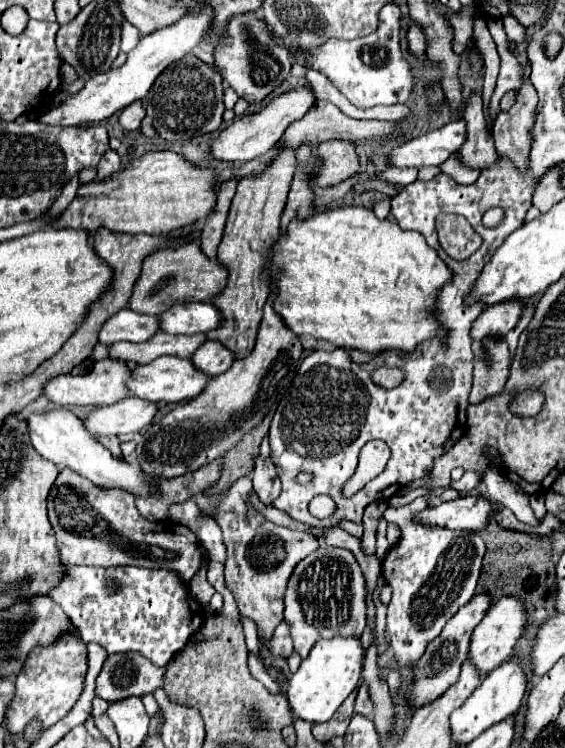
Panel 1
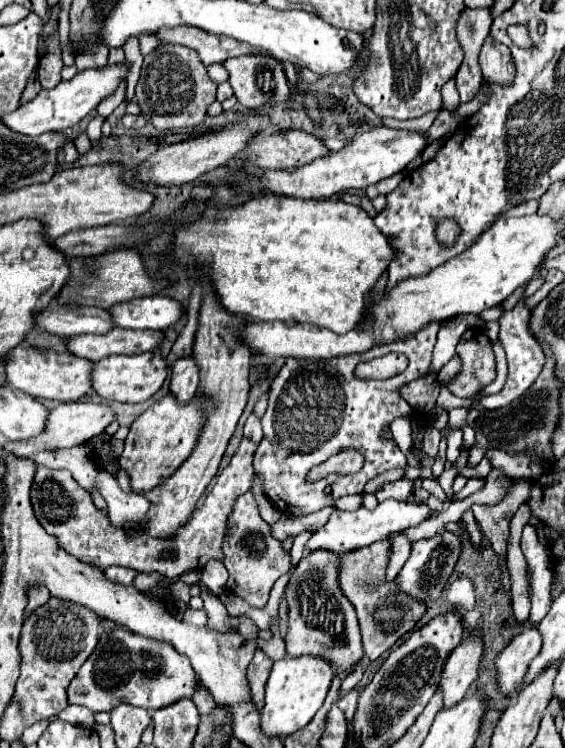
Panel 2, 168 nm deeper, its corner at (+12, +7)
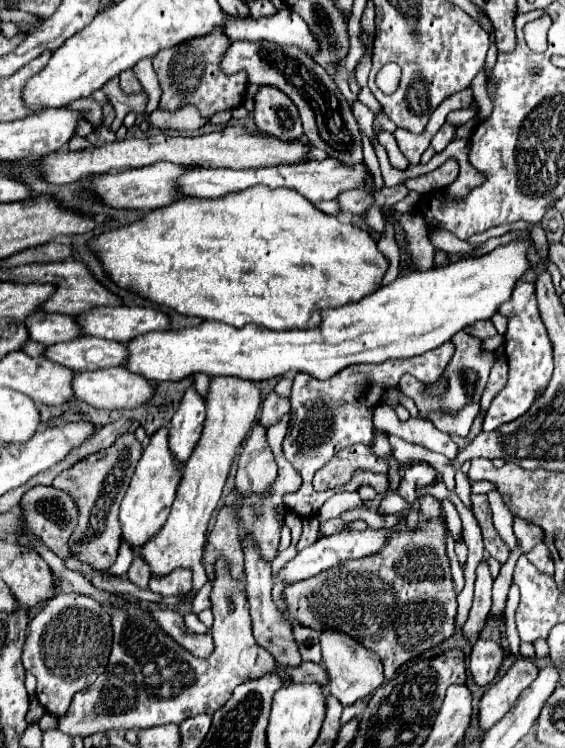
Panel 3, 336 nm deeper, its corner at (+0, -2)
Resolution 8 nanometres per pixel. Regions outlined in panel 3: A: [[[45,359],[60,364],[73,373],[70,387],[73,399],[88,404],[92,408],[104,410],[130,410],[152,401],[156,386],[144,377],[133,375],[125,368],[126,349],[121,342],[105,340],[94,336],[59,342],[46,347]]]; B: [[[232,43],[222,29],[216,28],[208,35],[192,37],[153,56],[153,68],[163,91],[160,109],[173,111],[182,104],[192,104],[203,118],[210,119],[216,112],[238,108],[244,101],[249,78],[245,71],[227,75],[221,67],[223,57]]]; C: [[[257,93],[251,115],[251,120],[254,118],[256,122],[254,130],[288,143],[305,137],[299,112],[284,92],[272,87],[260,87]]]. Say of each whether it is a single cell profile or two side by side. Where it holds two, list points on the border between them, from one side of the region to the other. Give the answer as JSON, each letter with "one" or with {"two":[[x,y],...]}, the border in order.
{"A":{"two":[[123,365],[76,371],[73,373]]},"B":"one","C":"one"}

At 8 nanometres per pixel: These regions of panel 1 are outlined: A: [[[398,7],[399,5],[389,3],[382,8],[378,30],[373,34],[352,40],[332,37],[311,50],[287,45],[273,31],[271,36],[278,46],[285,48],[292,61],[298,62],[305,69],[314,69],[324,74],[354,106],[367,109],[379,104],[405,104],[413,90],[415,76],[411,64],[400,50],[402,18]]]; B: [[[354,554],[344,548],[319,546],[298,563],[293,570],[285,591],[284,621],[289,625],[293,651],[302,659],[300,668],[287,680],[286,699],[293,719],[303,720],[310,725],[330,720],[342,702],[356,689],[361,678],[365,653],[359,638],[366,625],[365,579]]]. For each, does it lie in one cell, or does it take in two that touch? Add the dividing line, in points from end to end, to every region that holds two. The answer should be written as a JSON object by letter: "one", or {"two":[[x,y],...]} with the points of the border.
{"A":"one","B":{"two":[[358,639],[352,635],[320,639],[309,650],[304,659]]}}

